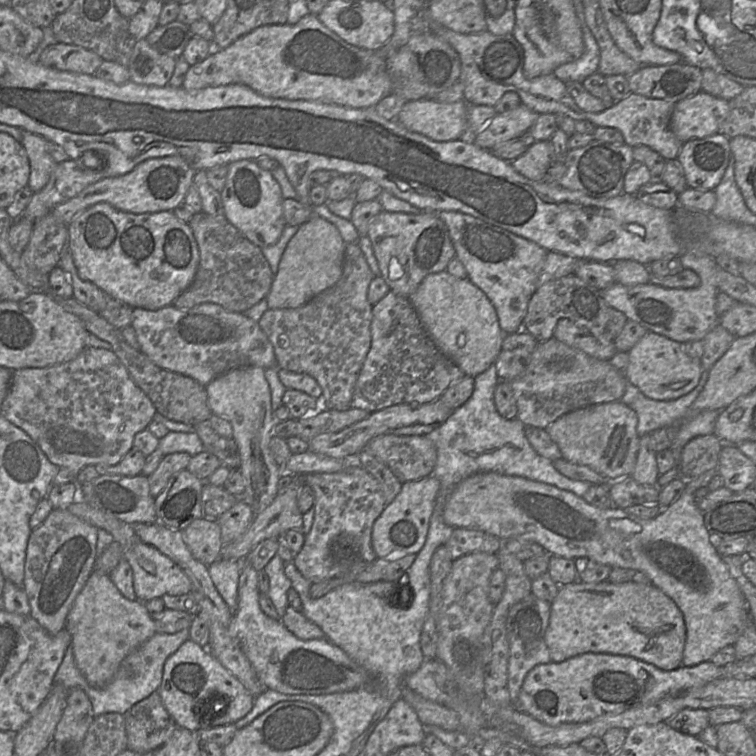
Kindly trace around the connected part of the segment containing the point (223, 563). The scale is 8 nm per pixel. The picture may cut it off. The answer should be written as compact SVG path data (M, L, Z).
M222 557L208 566L209 575L216 589L233 612L238 603L238 583L241 569L242 561L228 560Z

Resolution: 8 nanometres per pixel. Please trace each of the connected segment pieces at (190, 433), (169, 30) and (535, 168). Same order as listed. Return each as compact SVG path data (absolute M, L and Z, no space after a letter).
M157 412L153 420L164 424L169 430L164 437L159 439L158 449L164 456L171 453L185 452L192 457L205 450L192 425L169 420Z
M175 20L164 26L157 26L145 40L159 53L179 58L193 36L188 25Z
M548 141L535 142L527 151L511 162L513 168L522 176L532 181L545 178L553 164L553 145Z

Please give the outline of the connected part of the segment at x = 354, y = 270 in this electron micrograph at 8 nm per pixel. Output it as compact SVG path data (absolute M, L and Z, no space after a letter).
M357 242L346 244L339 281L298 308L268 309L258 321L274 348L276 366L316 379L322 388L320 407L346 411L351 408L354 387L371 347L373 318L367 292L375 275Z

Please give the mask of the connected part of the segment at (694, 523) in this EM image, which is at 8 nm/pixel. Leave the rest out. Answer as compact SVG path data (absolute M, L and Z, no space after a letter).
M714 468L695 479L685 479L685 490L674 504L664 508L656 518L643 520L622 508L599 509L587 503L582 496L546 483L497 472L481 472L469 476L455 487L447 499L443 516L445 523L452 528L479 530L502 541L516 539L535 542L551 556L589 559L612 568L645 573L651 584L673 599L682 611L686 626L682 666L695 666L710 661L723 647L733 646L750 618L748 602L737 583L734 570L718 552L714 538L705 526L703 512L695 500L696 491L707 487L716 475L718 471Z

